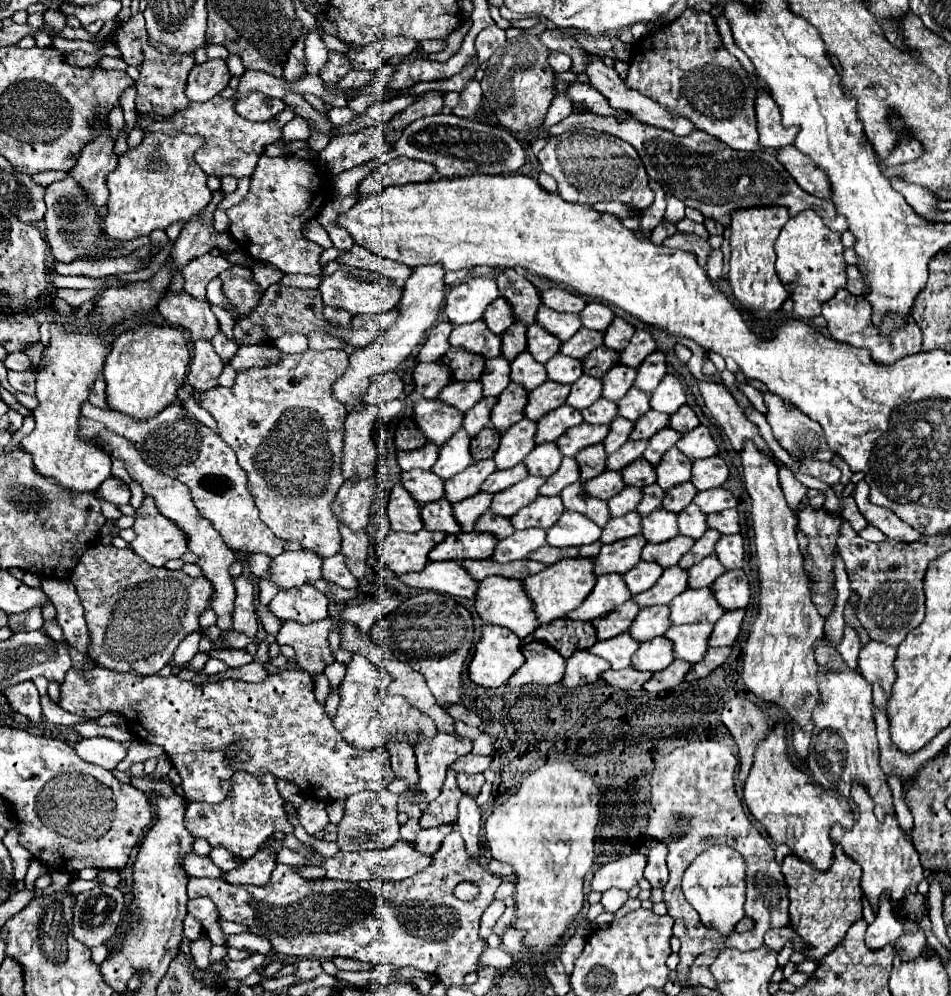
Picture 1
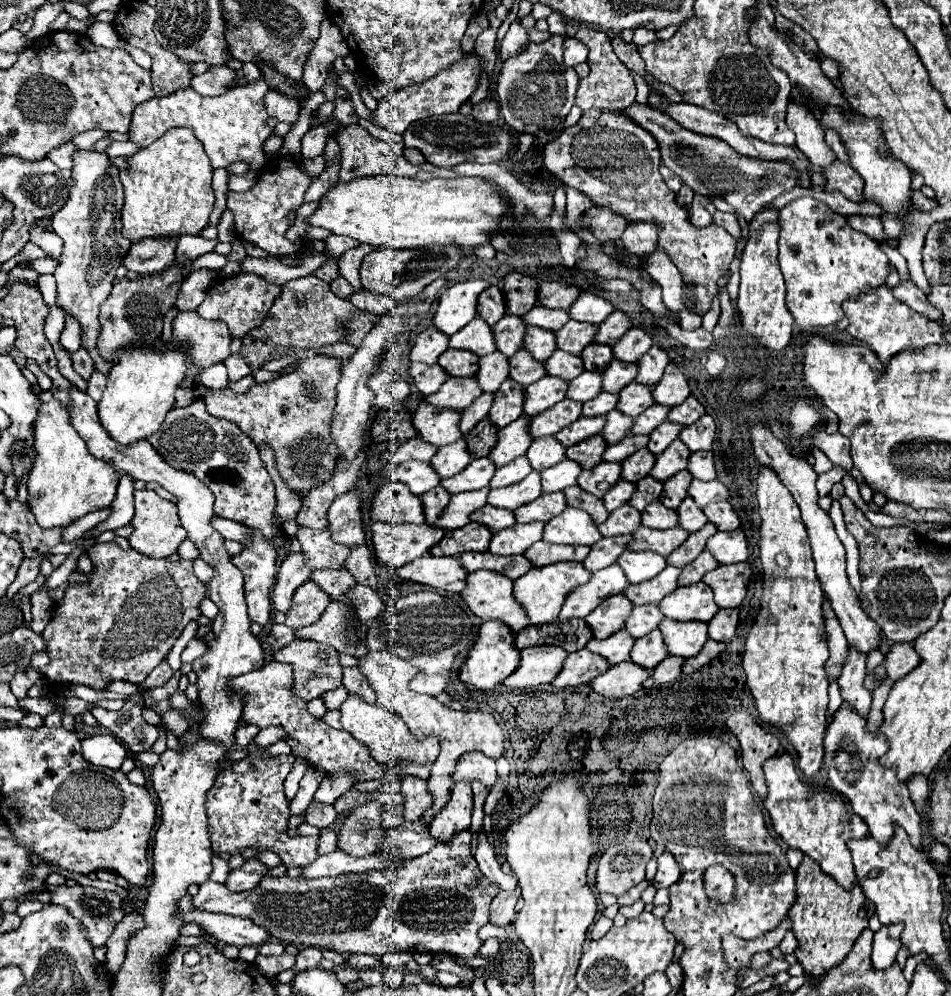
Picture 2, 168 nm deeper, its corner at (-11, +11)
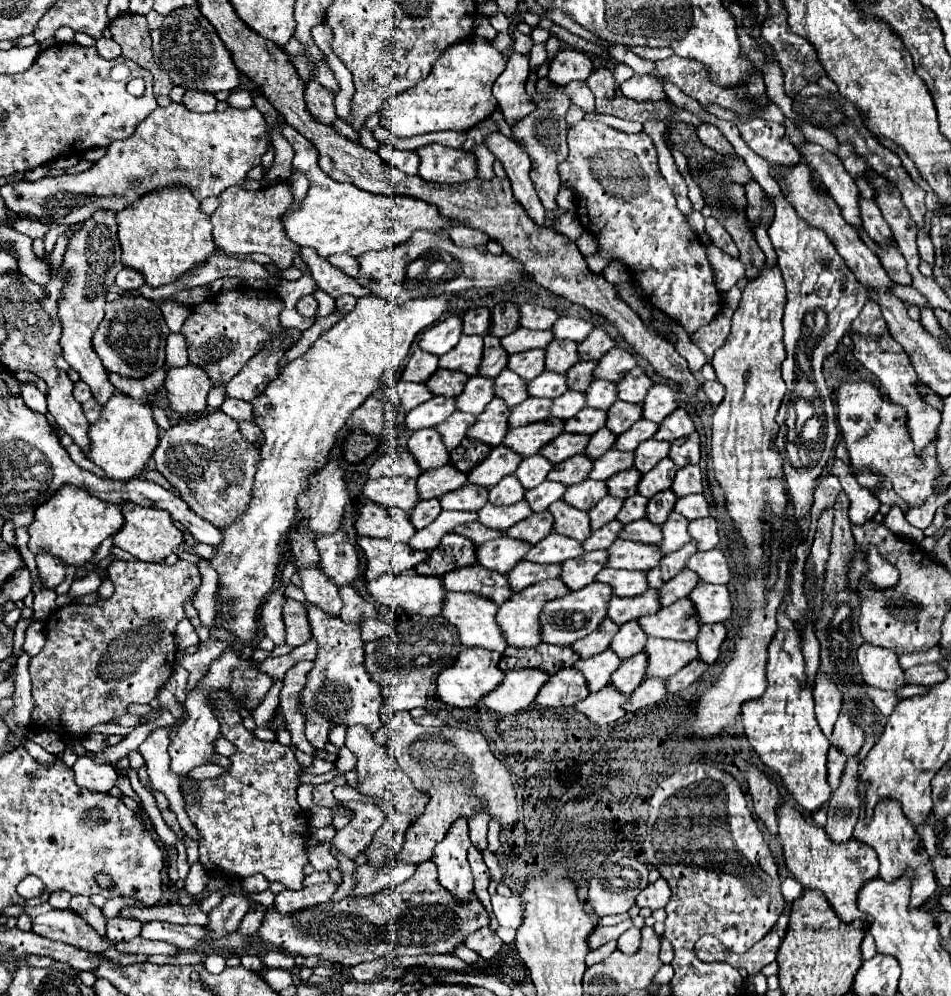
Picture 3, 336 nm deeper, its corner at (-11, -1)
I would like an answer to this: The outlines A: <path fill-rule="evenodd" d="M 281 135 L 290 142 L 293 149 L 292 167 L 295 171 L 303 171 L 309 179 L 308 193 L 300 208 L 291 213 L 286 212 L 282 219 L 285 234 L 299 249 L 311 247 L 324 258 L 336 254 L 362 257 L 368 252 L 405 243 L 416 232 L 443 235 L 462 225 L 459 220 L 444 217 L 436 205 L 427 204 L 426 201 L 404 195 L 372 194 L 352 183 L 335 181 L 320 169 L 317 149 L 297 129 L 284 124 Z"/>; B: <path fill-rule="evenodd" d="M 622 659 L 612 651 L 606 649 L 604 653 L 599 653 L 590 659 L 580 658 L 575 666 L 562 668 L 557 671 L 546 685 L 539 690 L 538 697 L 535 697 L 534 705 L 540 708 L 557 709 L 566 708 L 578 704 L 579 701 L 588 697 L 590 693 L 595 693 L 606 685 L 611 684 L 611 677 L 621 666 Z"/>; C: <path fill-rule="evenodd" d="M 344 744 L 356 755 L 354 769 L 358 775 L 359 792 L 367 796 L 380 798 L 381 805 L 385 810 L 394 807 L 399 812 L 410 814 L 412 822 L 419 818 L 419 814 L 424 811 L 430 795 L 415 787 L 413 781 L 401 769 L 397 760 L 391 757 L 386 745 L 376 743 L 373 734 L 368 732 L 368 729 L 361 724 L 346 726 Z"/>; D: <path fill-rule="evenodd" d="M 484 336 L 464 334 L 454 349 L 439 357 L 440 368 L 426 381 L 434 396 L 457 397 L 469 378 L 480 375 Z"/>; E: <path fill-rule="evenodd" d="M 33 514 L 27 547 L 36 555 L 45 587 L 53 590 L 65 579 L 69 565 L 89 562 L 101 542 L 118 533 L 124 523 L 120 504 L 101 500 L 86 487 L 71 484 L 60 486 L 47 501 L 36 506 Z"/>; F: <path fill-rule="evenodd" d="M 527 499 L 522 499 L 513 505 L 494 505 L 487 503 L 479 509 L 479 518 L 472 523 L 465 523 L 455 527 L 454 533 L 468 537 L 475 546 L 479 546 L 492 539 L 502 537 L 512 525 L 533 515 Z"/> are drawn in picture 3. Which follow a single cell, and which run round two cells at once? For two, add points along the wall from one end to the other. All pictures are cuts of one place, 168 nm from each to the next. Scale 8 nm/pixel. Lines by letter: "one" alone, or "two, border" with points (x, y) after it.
A: one
B: two, border (575, 666), (585, 678), (590, 692)
C: one
D: two, border (440, 368), (460, 370), (470, 377)
E: two, border (36, 555), (43, 551), (52, 553), (58, 556), (67, 566)
F: two, border (478, 521), (491, 528), (504, 533)

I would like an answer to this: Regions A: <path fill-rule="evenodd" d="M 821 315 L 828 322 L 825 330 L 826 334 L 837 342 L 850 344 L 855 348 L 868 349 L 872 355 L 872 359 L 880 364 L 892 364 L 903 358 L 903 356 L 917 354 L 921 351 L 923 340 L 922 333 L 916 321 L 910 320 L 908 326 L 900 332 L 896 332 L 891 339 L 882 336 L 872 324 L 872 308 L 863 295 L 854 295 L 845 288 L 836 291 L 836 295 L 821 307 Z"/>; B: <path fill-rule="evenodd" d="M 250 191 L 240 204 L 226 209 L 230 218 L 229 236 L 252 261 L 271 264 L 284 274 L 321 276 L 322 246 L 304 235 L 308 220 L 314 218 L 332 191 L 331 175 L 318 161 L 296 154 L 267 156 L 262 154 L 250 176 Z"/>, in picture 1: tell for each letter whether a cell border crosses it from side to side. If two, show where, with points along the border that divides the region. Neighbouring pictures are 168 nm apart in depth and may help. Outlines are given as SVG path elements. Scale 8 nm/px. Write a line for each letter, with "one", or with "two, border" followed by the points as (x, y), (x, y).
A: one
B: one

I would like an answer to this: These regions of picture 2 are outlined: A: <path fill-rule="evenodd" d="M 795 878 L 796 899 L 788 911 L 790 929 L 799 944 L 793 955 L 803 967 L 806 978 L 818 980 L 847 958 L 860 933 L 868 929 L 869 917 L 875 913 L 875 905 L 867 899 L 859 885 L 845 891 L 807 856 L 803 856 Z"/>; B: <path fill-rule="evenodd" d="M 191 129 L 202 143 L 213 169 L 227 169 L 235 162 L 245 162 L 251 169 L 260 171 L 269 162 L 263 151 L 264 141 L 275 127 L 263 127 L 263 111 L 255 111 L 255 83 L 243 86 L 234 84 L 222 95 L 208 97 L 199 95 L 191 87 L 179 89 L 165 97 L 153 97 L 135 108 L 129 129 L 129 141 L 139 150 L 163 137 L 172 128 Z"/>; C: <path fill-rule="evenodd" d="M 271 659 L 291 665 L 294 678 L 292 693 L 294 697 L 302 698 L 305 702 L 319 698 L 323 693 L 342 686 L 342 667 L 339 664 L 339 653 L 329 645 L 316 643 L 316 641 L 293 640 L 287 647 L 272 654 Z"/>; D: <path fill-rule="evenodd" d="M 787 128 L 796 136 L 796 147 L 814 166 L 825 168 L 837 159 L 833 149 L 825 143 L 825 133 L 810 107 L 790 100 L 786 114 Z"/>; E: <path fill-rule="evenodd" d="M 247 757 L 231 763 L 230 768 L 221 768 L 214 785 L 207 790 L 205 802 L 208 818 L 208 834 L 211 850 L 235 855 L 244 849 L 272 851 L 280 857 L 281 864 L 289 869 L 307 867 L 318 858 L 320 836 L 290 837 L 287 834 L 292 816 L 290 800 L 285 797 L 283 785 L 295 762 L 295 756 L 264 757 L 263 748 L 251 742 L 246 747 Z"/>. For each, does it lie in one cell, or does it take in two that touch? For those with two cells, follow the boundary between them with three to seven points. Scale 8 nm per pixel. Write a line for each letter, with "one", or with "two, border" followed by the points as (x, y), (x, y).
A: one
B: one
C: one
D: one
E: one

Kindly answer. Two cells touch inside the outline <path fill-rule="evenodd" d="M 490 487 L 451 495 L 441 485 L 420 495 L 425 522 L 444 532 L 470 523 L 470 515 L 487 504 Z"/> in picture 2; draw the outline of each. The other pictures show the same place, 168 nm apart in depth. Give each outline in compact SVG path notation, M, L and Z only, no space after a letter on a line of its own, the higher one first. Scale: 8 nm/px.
M437 485L427 493L420 495L425 522L431 524L438 520L439 515L447 508L450 499L451 494L445 491L441 485Z
M484 487L475 491L465 491L451 495L447 508L439 515L438 520L430 526L443 529L444 532L459 529L470 523L470 515L487 504L490 487Z

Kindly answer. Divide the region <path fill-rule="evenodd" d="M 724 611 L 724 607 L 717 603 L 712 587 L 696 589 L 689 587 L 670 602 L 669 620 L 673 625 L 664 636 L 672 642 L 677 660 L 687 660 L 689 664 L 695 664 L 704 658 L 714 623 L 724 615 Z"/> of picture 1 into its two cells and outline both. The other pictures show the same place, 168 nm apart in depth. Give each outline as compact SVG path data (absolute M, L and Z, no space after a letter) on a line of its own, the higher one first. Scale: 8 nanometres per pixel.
M712 587L688 588L669 604L669 620L673 625L699 622L715 623L724 615Z
M708 622L672 625L664 636L672 642L677 660L695 664L704 658L713 629L714 623Z

